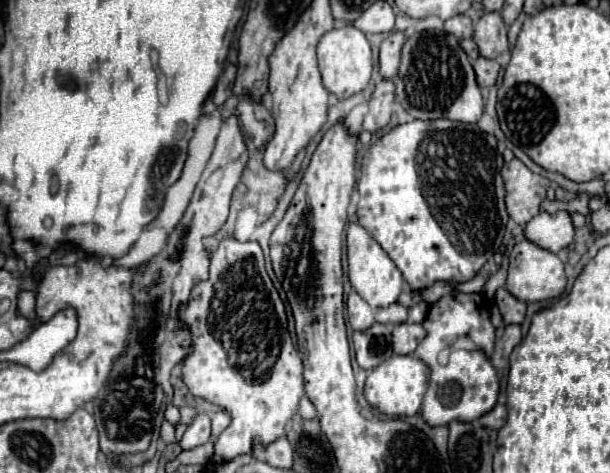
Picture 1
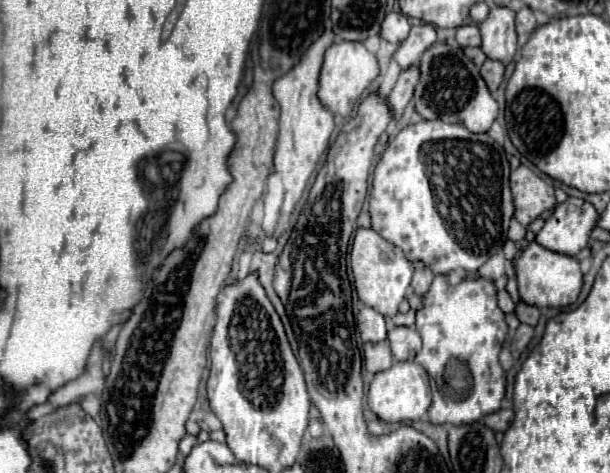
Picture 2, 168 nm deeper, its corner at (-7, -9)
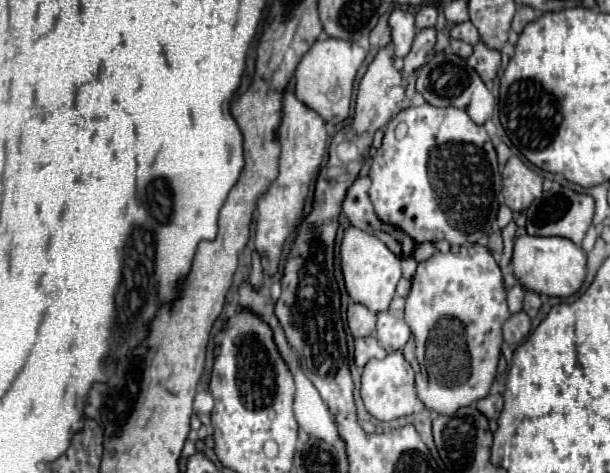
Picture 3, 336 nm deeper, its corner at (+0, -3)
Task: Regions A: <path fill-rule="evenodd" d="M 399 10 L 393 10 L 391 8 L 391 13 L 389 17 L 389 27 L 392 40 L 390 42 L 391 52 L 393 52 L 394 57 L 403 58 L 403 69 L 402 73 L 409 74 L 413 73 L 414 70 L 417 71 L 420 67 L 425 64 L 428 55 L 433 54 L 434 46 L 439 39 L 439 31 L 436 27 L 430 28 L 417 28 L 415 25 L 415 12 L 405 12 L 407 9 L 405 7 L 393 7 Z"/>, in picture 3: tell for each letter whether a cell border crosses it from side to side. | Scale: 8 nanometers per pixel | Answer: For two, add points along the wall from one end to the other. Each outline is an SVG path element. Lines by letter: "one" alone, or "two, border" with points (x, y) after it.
A: two, border (418, 29), (412, 44), (404, 59)

